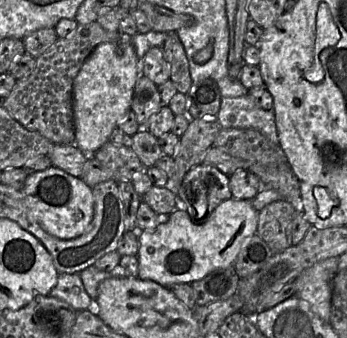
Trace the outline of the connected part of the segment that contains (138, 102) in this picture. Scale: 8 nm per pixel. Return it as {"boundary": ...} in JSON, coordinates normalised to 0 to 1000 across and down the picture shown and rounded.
{"boundary":[[[403,222],[386,257],[378,328],[386,331],[403,382],[427,382],[438,346],[470,314],[452,251],[415,222]]]}

